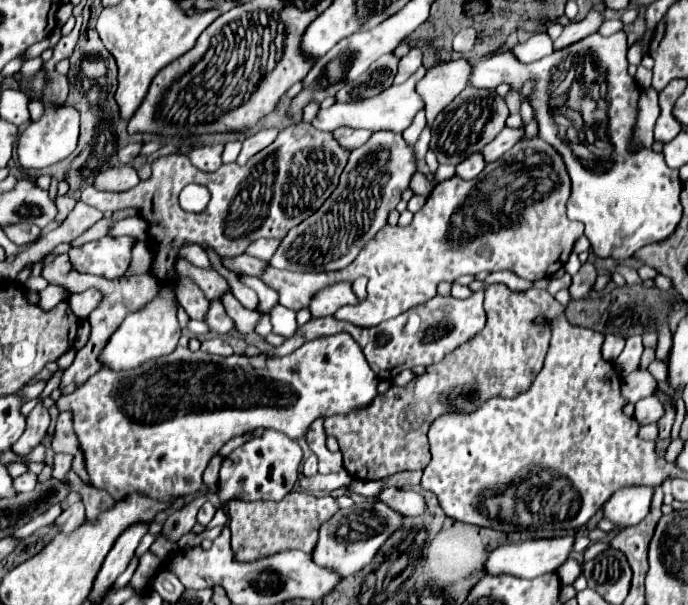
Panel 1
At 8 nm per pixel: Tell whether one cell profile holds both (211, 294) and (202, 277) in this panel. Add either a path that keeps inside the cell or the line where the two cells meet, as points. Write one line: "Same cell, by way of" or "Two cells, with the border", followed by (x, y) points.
Same cell, by way of (214, 285)

